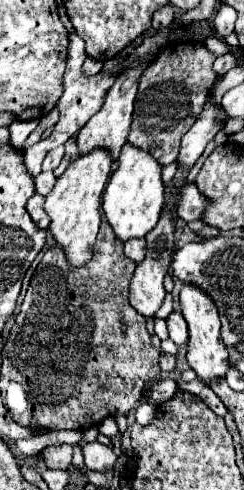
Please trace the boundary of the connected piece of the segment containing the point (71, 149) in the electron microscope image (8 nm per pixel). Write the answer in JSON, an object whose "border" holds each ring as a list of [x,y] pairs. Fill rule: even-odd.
{"border":[[[72,136],[66,144],[64,144],[64,148],[66,148],[66,154],[64,154],[64,158],[62,158],[62,162],[60,162],[60,166],[54,170],[54,176],[58,178],[66,168],[68,168],[68,164],[74,160],[74,156],[78,156],[80,152],[78,152],[78,146],[76,146],[76,136]]]}

